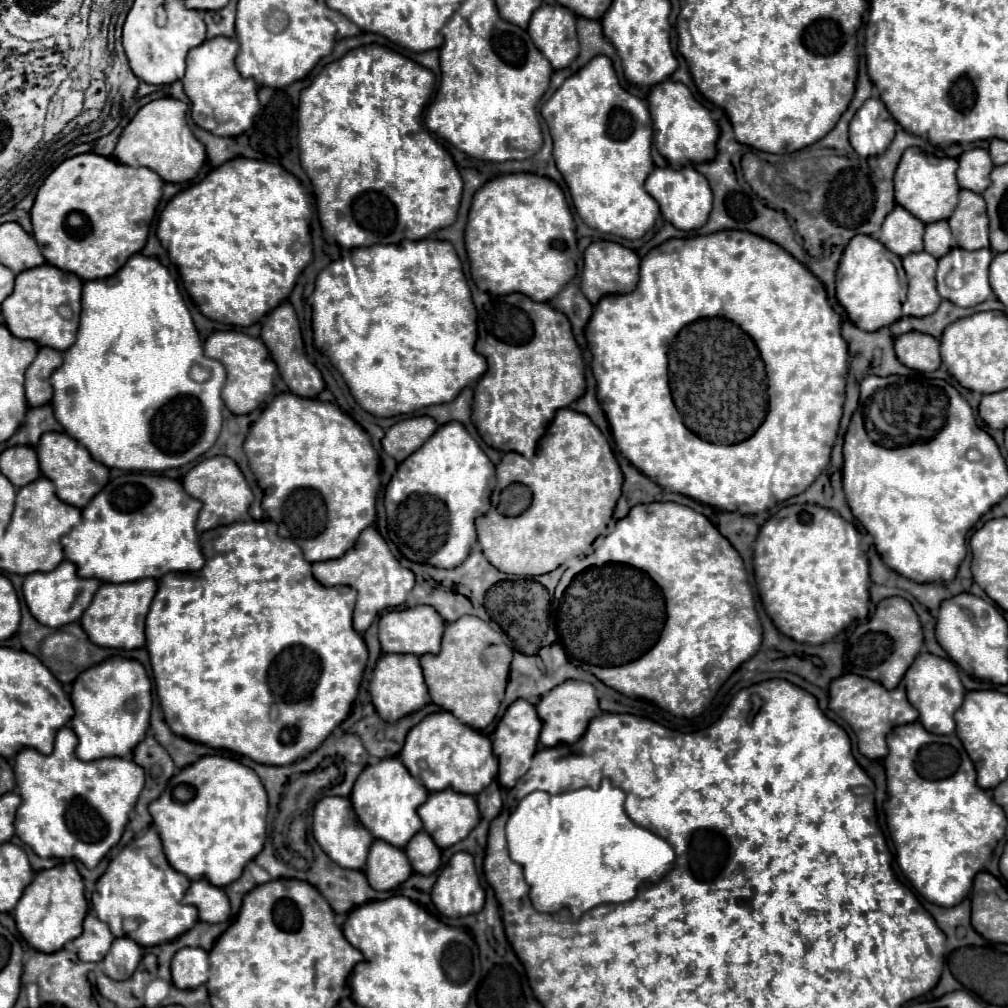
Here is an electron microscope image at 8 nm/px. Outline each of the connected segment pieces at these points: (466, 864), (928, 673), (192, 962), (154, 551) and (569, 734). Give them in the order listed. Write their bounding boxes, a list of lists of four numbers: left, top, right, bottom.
[[430,851,484,917],[904,653,966,733],[170,949,208,989],[64,473,204,583],[536,681,600,747]]

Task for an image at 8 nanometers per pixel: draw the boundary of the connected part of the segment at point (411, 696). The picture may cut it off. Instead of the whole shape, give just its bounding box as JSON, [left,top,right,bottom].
[370,653,430,721]

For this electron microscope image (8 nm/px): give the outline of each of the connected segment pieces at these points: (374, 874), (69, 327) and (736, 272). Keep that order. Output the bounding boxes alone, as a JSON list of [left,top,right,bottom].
[[364,841,412,891],[2,265,82,351],[588,231,848,515]]

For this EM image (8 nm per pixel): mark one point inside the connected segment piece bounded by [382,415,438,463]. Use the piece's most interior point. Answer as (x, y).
(402, 439)

